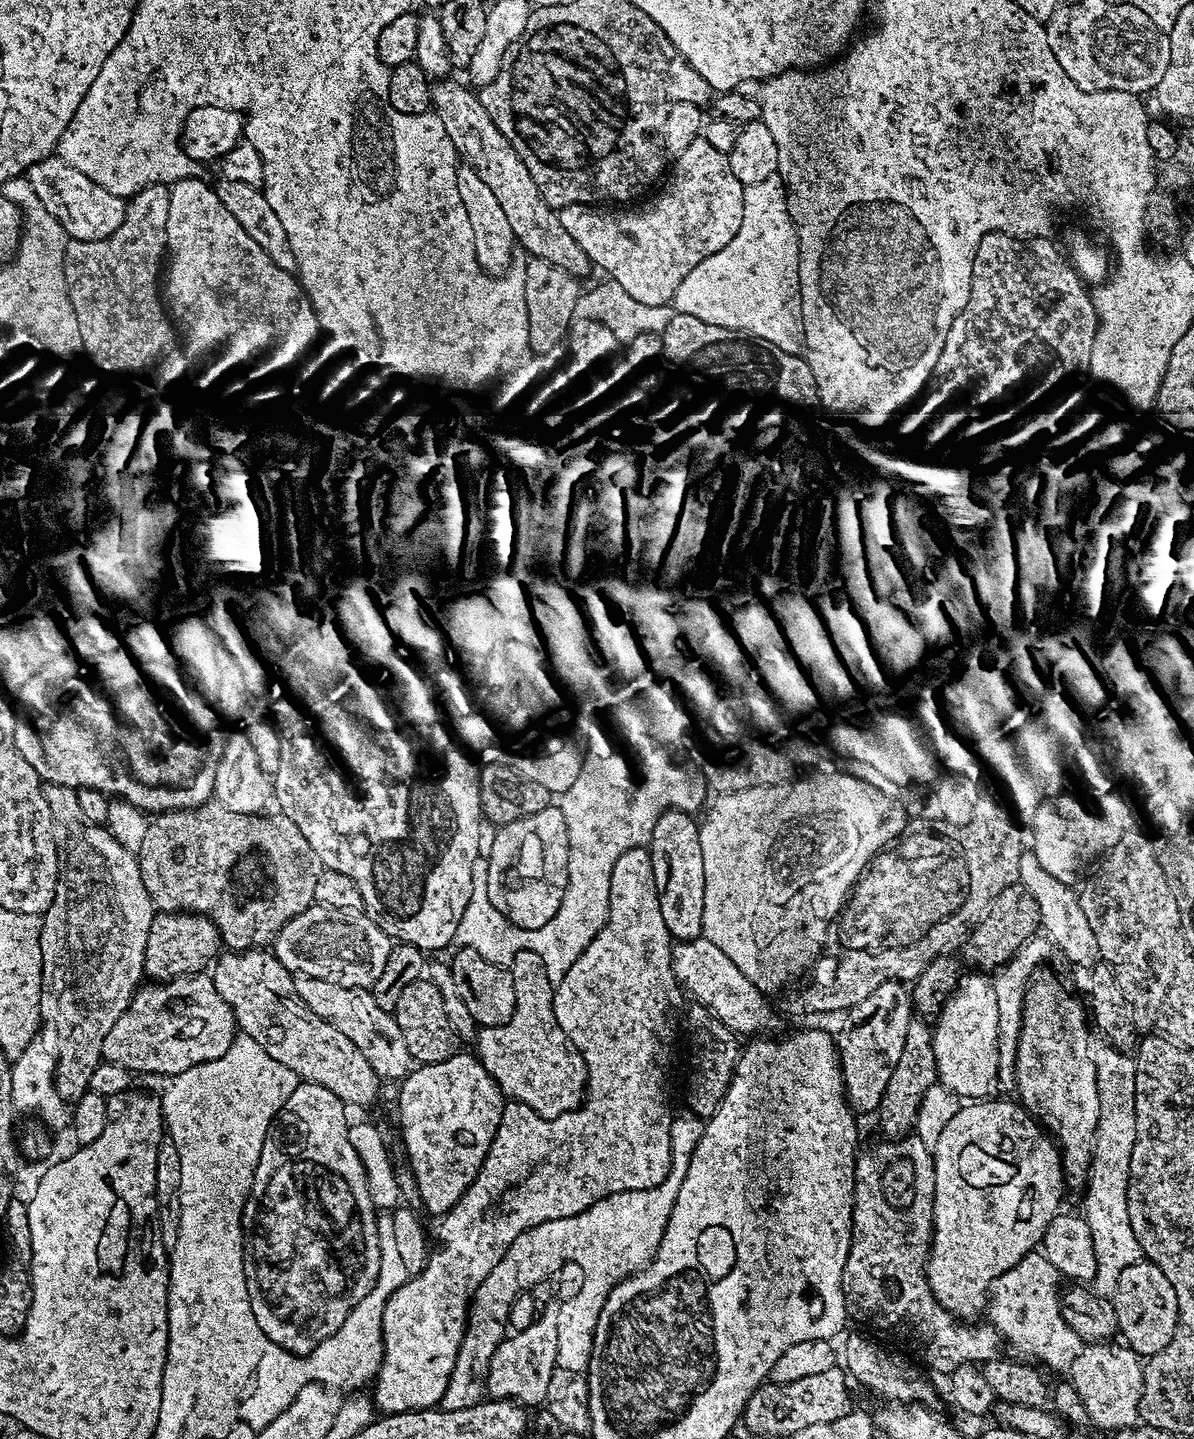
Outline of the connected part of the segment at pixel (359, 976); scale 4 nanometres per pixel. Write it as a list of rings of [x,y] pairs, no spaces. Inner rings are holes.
[[[313,904],[279,931],[272,953],[294,976],[322,978],[347,989],[371,989],[386,966],[392,946],[391,937],[363,909],[340,911]]]

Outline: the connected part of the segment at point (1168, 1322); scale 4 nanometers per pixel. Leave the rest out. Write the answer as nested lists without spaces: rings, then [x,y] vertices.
[[[1146,1258],[1126,1266],[1126,1270],[1118,1274],[1118,1282],[1111,1296],[1110,1310],[1116,1315],[1119,1335],[1124,1335],[1123,1343],[1135,1355],[1147,1358],[1170,1346],[1170,1338],[1174,1338],[1178,1322],[1178,1299],[1175,1298],[1169,1279],[1158,1270],[1158,1266],[1154,1266]]]

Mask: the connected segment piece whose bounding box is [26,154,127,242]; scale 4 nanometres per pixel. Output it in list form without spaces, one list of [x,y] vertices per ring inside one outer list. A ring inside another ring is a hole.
[[[58,154],[47,156],[28,168],[28,178],[34,192],[46,210],[62,224],[69,239],[84,242],[102,241],[114,234],[125,220],[127,201],[90,181],[86,174],[74,170]]]

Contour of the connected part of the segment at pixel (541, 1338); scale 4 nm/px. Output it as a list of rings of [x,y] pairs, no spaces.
[[[543,1307],[537,1319],[524,1331],[507,1335],[495,1350],[485,1380],[487,1393],[493,1399],[510,1399],[525,1407],[544,1404],[550,1378],[557,1365],[558,1352],[558,1307]]]

